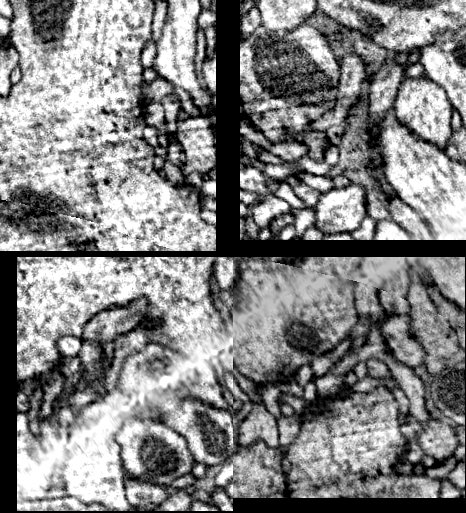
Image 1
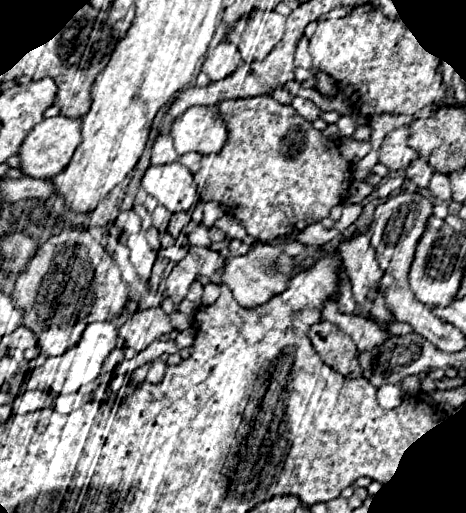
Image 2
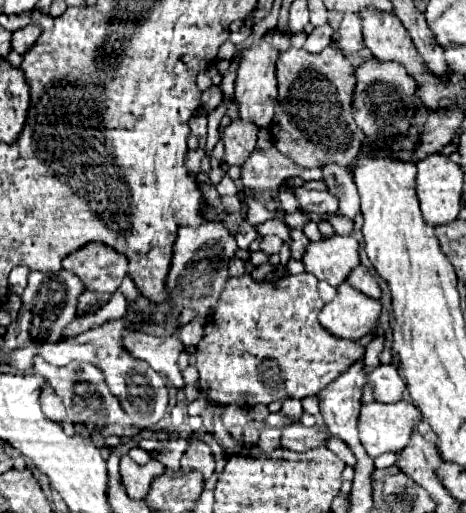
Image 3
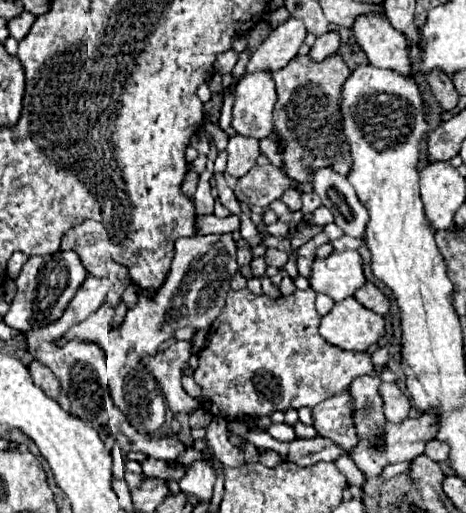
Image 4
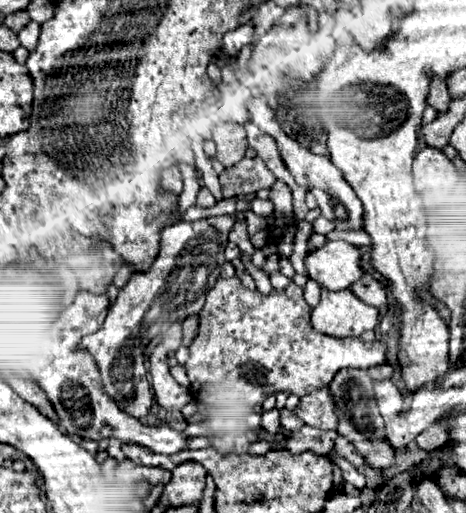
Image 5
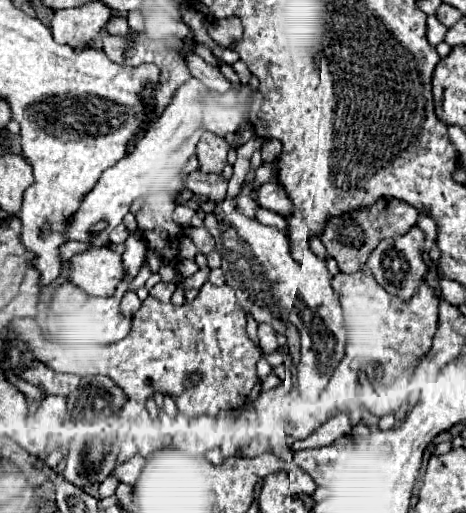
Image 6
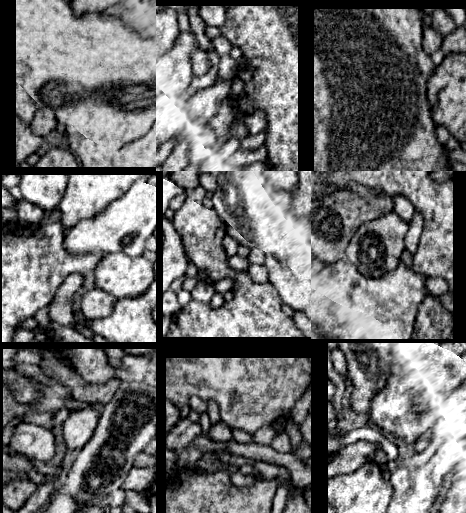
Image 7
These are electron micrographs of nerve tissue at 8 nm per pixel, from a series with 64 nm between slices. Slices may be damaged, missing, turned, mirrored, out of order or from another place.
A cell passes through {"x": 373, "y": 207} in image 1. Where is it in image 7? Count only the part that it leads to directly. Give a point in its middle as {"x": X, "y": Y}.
{"x": 97, "y": 304}

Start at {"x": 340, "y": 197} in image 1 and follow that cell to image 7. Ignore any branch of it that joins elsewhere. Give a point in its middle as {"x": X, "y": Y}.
{"x": 122, "y": 277}

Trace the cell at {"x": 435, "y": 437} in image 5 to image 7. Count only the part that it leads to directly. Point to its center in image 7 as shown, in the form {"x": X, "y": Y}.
{"x": 36, "y": 443}

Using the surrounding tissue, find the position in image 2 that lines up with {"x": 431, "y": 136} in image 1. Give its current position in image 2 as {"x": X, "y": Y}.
{"x": 81, "y": 128}

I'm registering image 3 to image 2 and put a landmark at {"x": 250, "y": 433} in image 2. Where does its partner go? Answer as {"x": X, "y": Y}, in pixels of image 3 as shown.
{"x": 90, "y": 150}

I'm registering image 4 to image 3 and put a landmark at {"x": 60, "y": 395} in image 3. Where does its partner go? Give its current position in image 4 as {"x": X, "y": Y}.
{"x": 59, "y": 380}

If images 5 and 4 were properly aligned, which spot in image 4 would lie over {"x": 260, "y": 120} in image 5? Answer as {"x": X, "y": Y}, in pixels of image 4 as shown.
{"x": 271, "y": 131}

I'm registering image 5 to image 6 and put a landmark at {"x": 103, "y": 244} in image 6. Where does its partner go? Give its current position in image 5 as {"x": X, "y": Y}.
{"x": 340, "y": 236}

